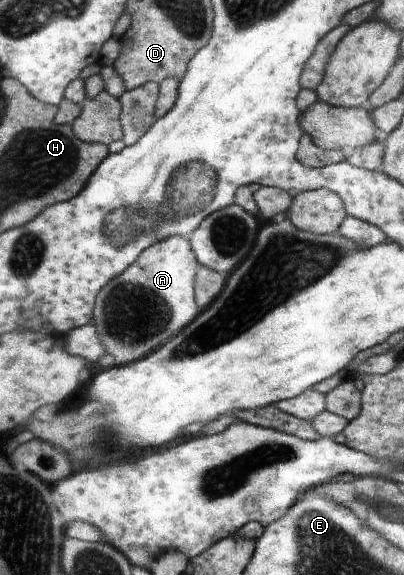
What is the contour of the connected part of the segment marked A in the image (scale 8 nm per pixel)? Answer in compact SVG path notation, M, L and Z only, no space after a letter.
M174 236L146 250L144 258L140 258L132 270L126 270L126 274L100 292L92 324L98 328L106 352L110 352L120 366L146 358L200 316L202 308L196 294L199 266L191 238Z

